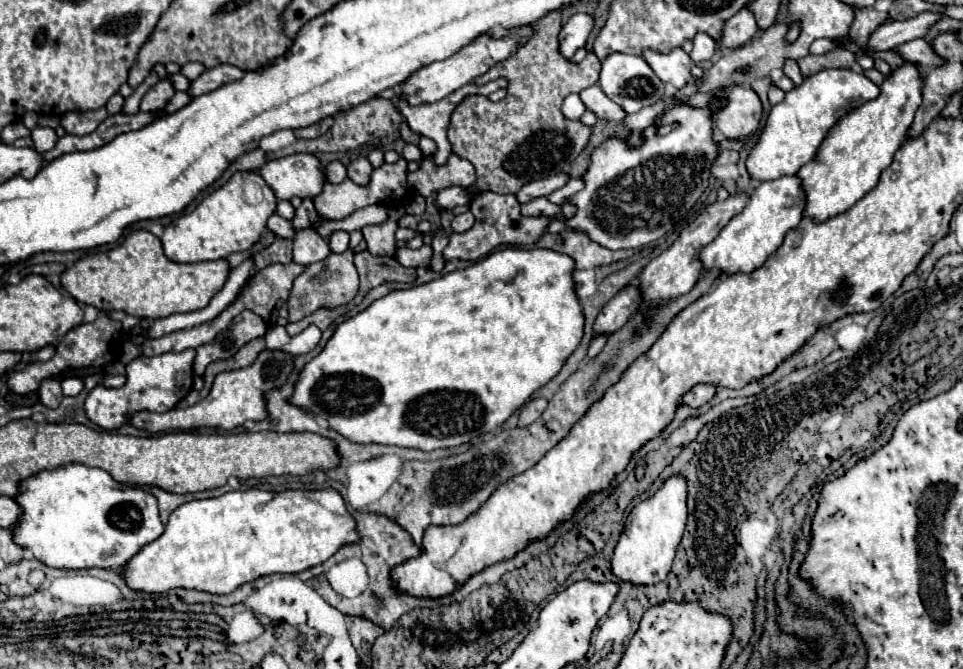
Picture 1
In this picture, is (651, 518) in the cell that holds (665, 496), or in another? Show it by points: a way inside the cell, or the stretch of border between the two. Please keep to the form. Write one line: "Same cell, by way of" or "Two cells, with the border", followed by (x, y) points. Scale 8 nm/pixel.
Same cell, by way of (656, 506)

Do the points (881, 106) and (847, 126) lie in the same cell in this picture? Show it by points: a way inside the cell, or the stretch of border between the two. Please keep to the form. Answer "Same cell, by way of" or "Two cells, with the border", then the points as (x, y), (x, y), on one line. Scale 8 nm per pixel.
Same cell, by way of (863, 116)

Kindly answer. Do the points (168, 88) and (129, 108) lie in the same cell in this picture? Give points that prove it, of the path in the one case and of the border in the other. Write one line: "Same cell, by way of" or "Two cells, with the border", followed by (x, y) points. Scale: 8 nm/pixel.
Two cells, with the border (139, 111), (139, 106), (142, 102), (142, 99), (144, 98), (144, 95), (150, 90), (150, 87), (153, 87), (159, 80)

